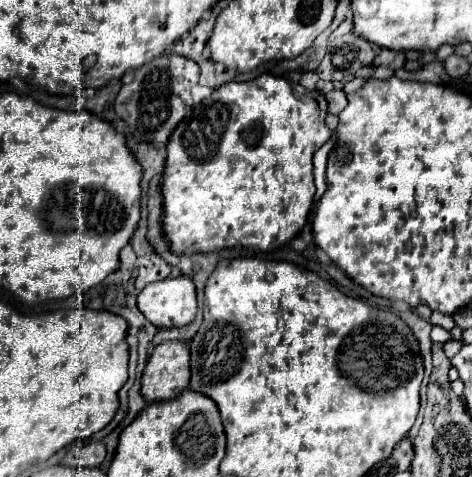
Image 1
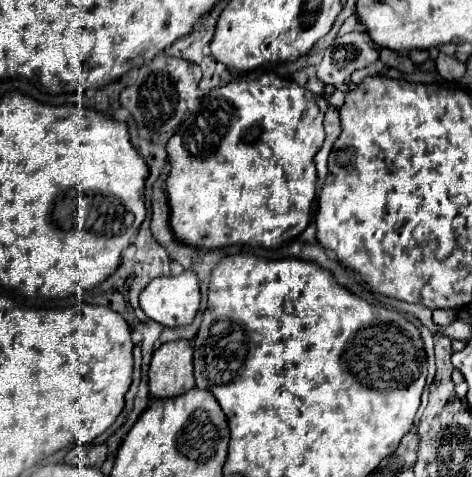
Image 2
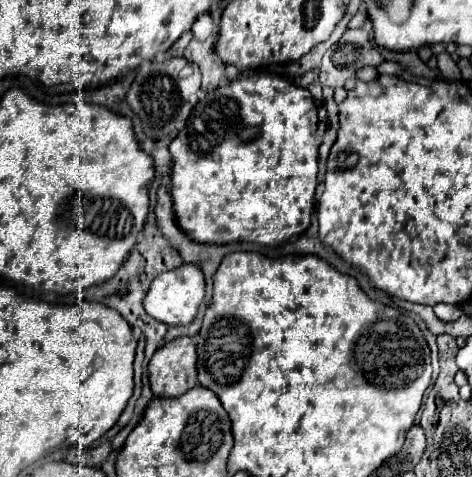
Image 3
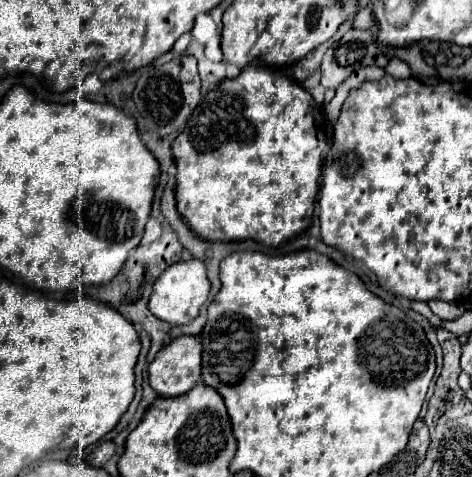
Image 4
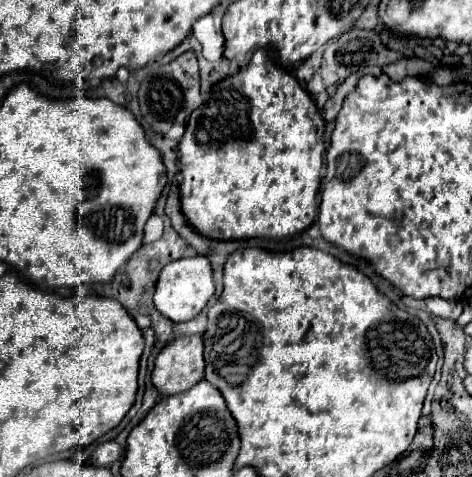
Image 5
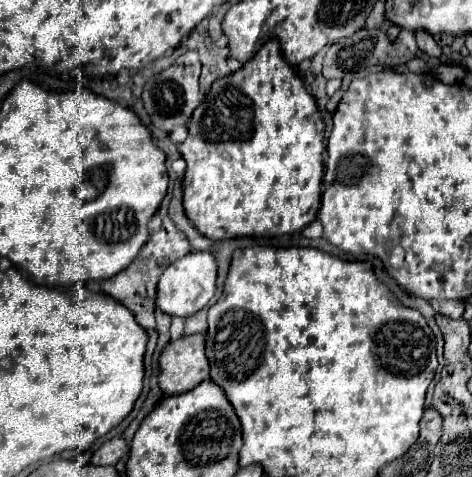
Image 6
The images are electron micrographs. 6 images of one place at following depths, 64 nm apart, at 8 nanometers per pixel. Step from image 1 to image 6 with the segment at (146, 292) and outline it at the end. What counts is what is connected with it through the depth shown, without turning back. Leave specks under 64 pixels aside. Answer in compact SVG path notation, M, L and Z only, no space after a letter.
M192 252L192 254L186 254L184 258L172 262L160 276L156 306L170 316L188 318L188 316L196 314L198 310L202 310L210 302L214 292L216 292L216 260L214 260L214 256L208 252Z

